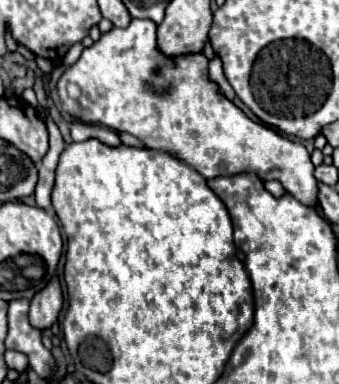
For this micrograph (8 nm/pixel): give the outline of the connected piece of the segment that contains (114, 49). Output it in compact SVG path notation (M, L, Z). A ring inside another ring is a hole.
M133 19L129 27L119 29L113 27L109 33L103 33L97 43L93 43L89 49L83 49L79 61L71 65L59 79L57 91L63 109L81 123L89 125L105 125L111 131L119 133L131 133L135 135L145 147L169 153L171 157L187 163L189 167L197 169L205 179L211 177L231 177L239 173L253 173L263 181L277 179L281 185L303 205L317 207L317 179L313 177L313 163L309 151L297 143L291 141L277 131L251 121L245 117L245 113L235 107L225 95L217 91L217 85L209 79L207 73L207 59L203 53L199 55L185 55L177 59L167 59L157 49L157 37L155 37L157 25L151 19ZM69 85L77 85L81 95L71 99L69 97Z

